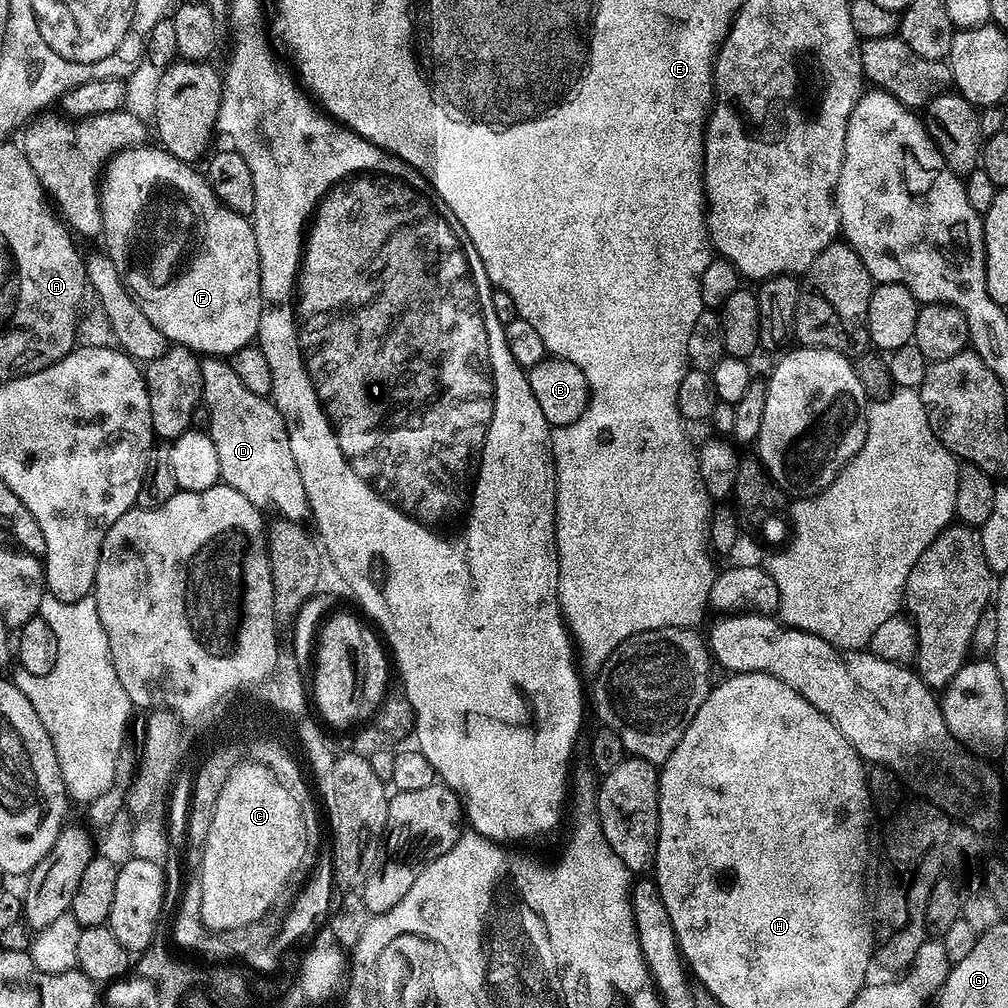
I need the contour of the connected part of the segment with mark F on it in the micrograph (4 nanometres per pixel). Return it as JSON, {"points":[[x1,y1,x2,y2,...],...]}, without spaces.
{"points":[[141,146,128,148,117,153,109,159,106,165,106,177,102,184,102,207,104,210,104,230,102,241,106,247,106,255,113,260,114,266,120,272,125,286,136,297,137,304,142,312,150,318,165,336,166,340,181,348,190,348,197,354,205,357,231,357,233,352,249,347,257,339,260,331,260,311,262,310,262,298,260,297,260,255,258,254,258,242,252,229,252,221,243,216,241,212,235,212,225,206,216,197,214,190,208,184,203,175,195,172,193,165,186,160,174,158,165,148,159,146]]}

